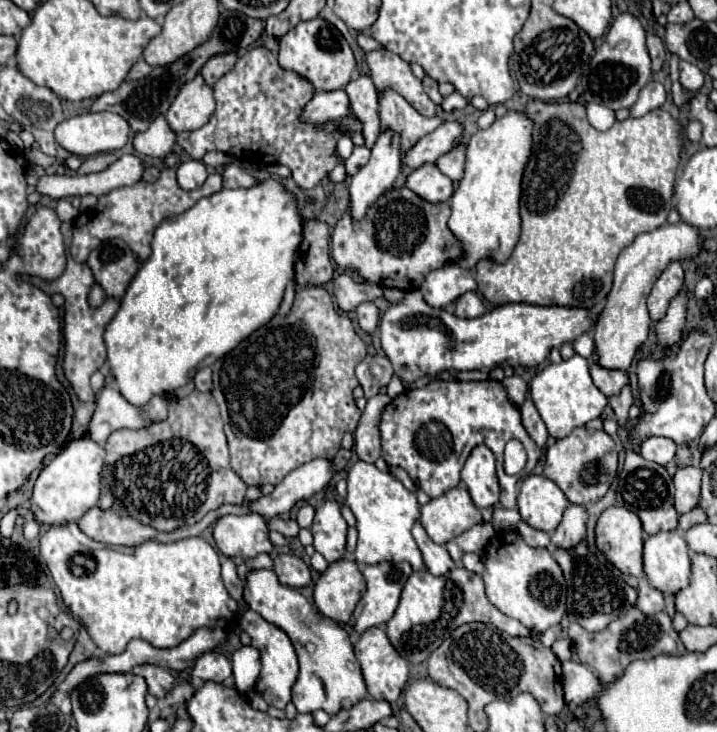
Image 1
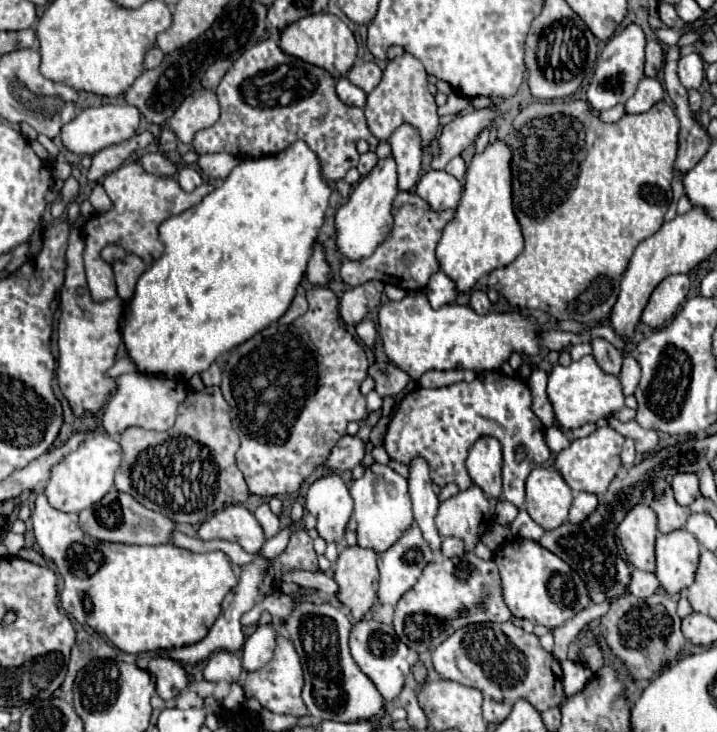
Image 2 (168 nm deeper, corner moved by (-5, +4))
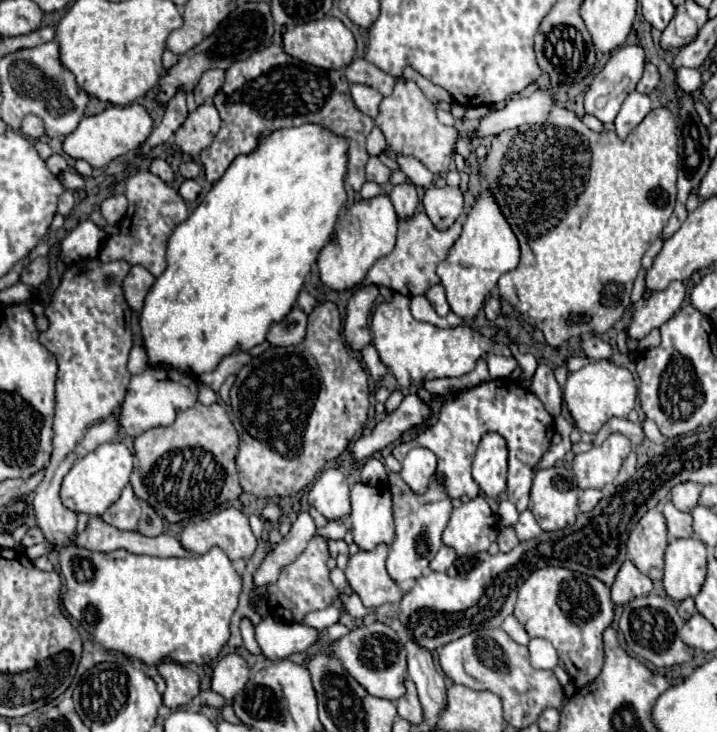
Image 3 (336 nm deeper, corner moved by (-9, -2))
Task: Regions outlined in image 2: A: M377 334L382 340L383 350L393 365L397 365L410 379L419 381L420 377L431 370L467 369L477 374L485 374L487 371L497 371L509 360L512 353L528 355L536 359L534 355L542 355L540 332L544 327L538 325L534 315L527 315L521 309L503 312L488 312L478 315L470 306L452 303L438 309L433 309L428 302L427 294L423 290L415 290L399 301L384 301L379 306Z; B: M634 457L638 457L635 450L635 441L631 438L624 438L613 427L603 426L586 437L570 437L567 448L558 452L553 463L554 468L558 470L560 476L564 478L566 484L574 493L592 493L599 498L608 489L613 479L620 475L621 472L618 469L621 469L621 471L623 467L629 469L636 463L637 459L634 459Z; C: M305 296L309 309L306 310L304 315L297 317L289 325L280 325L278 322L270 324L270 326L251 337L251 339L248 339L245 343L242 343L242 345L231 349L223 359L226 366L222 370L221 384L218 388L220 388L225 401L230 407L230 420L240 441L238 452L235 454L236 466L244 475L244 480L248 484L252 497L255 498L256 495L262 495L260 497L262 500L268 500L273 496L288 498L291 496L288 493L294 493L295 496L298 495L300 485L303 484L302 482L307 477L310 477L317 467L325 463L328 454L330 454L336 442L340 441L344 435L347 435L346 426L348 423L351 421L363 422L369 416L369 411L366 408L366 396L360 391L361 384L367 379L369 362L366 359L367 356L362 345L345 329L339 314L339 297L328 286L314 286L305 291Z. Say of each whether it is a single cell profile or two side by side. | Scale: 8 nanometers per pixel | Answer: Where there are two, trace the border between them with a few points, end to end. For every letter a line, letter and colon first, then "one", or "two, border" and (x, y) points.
A: one
B: two, border (625, 438), (620, 451), (622, 467)
C: one

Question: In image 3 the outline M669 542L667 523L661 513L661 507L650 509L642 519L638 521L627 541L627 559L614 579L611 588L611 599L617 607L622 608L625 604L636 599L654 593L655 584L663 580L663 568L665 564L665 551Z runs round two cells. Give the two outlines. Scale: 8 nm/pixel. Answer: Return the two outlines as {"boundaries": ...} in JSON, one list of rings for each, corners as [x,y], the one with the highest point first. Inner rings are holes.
{"boundaries":[[[[661,507],[650,509],[629,535],[627,558],[653,583],[658,584],[663,580],[668,542],[667,523]]],[[[624,560],[614,579],[611,588],[611,599],[617,607],[622,608],[625,604],[636,599],[654,593],[655,583],[644,575],[632,561]]]]}

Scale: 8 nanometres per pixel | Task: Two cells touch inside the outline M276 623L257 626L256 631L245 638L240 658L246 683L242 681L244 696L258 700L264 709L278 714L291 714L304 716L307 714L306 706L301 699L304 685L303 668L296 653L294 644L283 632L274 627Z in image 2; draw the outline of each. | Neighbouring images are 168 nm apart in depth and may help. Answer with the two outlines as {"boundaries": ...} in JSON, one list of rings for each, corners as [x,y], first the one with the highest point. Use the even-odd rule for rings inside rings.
{"boundaries":[[[[276,623],[257,626],[256,631],[245,638],[243,648],[239,653],[244,674],[249,675],[265,667],[272,660],[279,632],[279,627],[276,630],[275,625]]],[[[278,632],[275,643],[274,654],[268,665],[244,677],[248,678],[246,683],[242,681],[244,696],[258,700],[264,709],[274,713],[304,716],[307,710],[301,699],[304,679],[299,655],[296,653],[294,644],[283,632]]]]}

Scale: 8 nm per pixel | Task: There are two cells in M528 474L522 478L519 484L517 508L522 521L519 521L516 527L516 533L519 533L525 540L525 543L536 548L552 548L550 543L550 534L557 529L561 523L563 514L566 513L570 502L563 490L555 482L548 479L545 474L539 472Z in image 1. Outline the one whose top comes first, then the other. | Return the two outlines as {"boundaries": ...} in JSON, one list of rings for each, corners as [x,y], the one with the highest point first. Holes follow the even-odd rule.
{"boundaries":[[[[539,472],[528,474],[519,484],[517,508],[520,517],[533,529],[548,534],[557,529],[570,502],[555,482]]],[[[519,521],[516,527],[516,533],[519,533],[525,540],[525,543],[531,547],[536,548],[552,548],[550,543],[550,534],[540,529],[533,529],[530,525],[527,525],[525,521]]]]}

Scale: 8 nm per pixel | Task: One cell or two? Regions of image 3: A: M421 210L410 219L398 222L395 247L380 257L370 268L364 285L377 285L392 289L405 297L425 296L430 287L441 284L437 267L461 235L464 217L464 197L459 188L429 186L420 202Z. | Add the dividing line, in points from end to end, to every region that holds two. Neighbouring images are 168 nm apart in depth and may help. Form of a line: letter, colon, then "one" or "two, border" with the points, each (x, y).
A: two, border (420, 210), (441, 230), (447, 228), (457, 219), (461, 219)

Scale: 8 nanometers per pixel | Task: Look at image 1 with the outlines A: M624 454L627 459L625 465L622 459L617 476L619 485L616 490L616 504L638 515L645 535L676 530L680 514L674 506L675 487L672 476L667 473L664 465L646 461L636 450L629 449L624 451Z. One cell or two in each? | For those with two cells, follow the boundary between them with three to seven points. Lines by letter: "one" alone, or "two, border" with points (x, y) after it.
A: one

